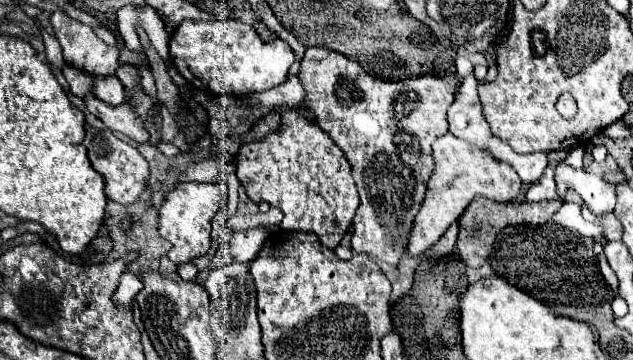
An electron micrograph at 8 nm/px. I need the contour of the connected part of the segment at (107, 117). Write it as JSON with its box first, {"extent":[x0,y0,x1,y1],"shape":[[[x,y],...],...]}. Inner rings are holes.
{"extent":[84,95,148,143],"shape":[[[86,95],[84,103],[86,103],[86,109],[92,115],[96,115],[110,131],[118,131],[122,135],[128,135],[130,139],[134,139],[138,143],[148,141],[148,133],[142,125],[142,119],[132,109],[132,99],[128,103],[114,107],[114,105],[106,105],[106,103],[98,101],[94,95]]]}

